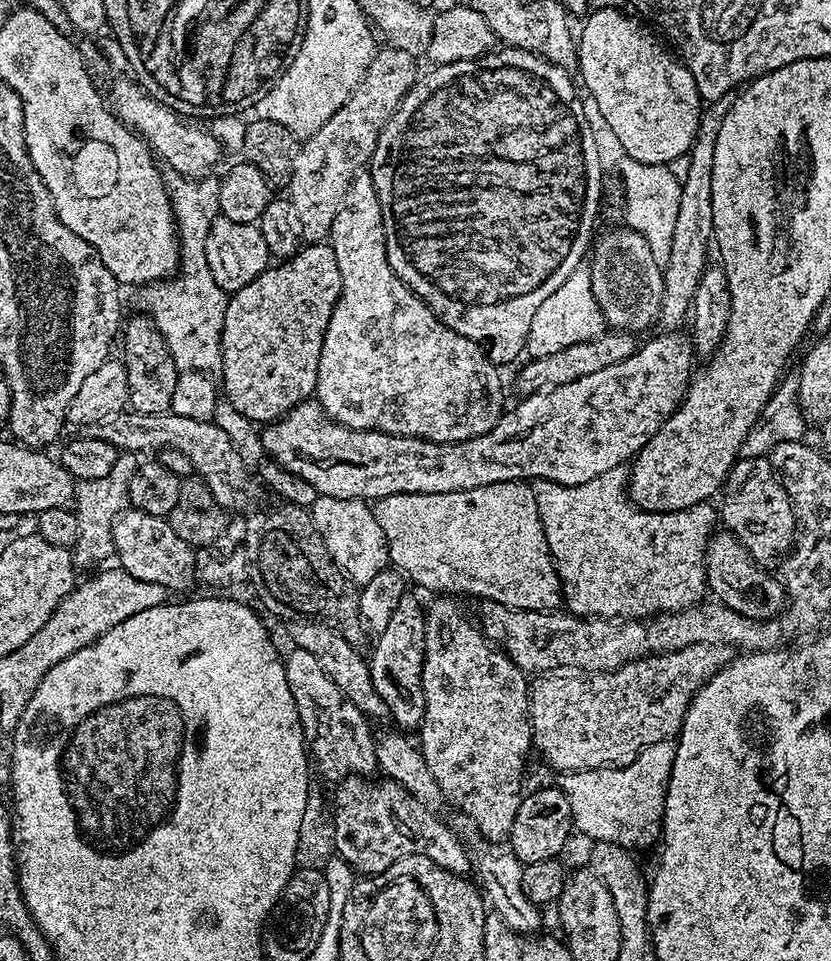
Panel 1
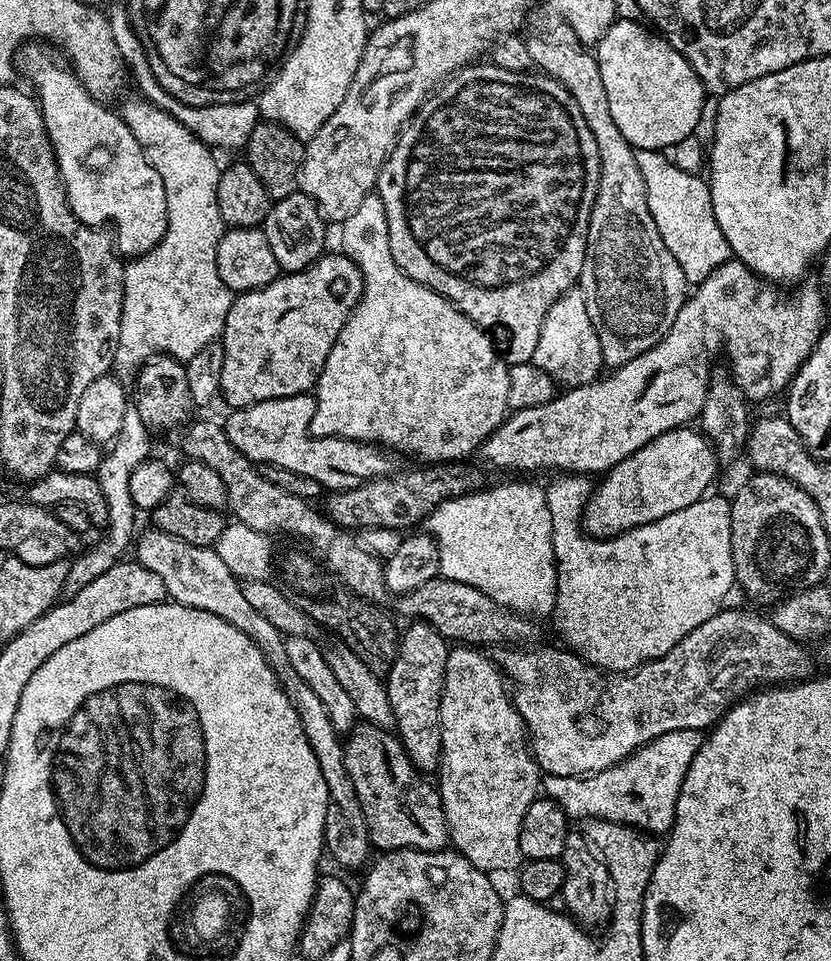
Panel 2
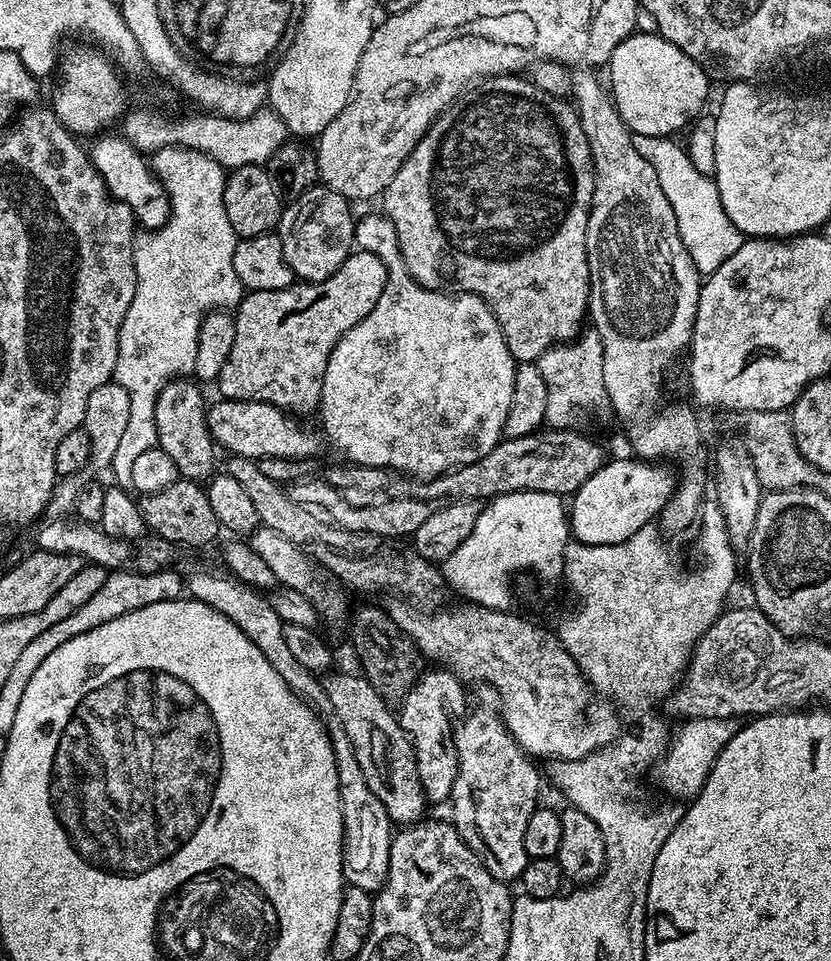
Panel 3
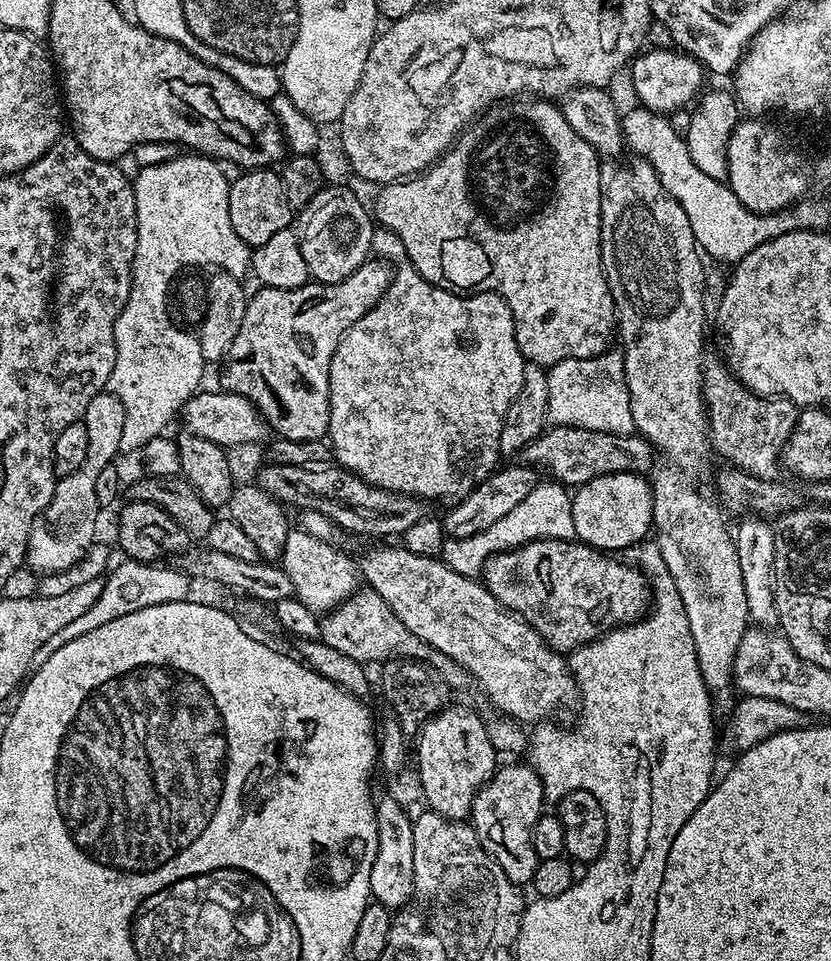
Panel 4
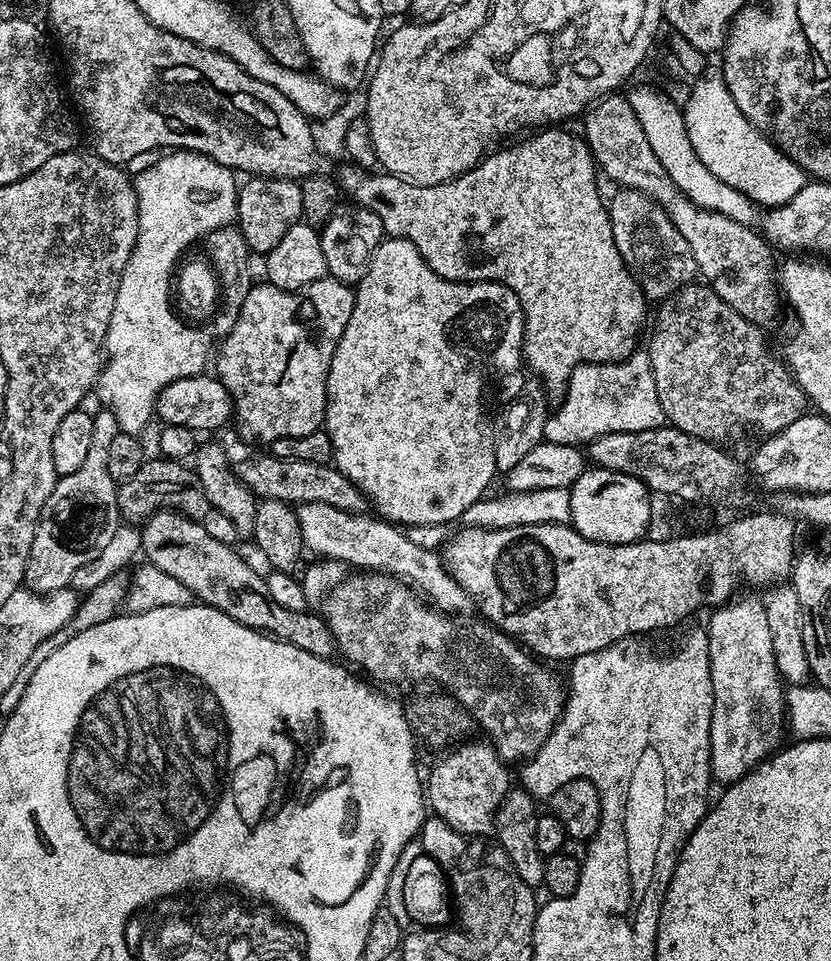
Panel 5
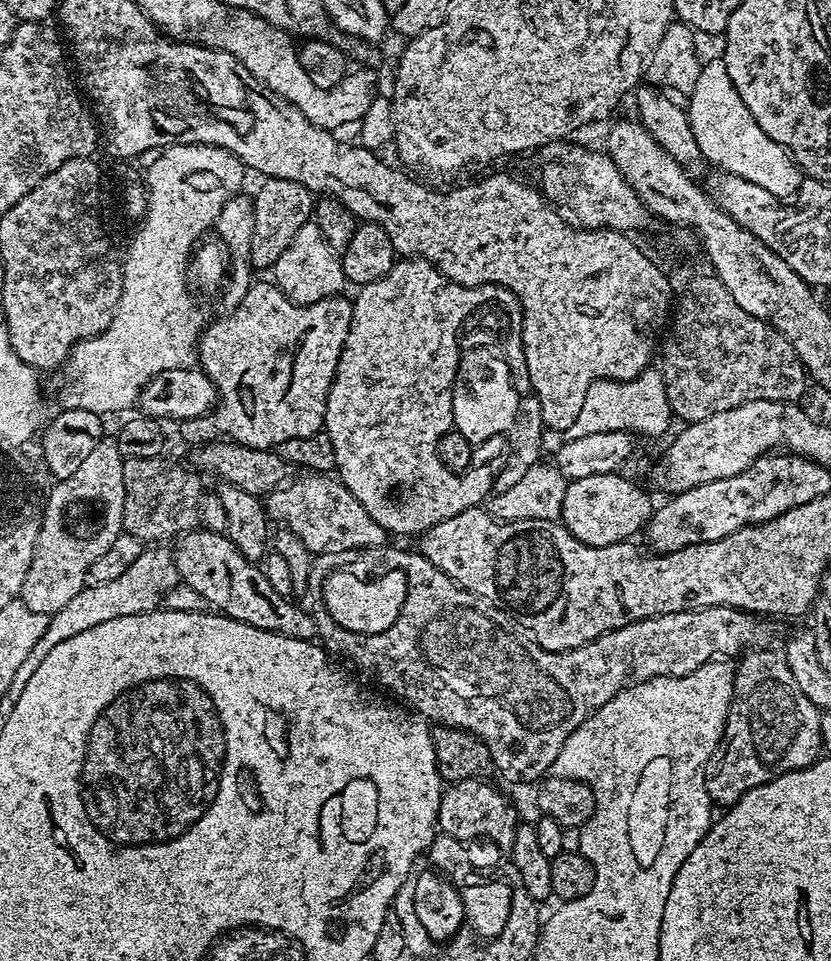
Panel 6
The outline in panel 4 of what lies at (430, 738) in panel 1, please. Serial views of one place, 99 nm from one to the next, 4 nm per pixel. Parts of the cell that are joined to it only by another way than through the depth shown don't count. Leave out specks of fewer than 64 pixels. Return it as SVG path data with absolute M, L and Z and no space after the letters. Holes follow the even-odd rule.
M527 763L497 767L496 773L478 790L472 803L470 823L478 842L488 851L492 861L518 886L531 885L534 870L540 865L534 854L532 831L534 822L545 811L546 797L538 774Z

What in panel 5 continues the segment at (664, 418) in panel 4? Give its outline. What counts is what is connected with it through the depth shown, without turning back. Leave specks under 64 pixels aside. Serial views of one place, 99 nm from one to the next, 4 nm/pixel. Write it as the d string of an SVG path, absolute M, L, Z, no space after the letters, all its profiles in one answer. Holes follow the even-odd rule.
M620 188L617 193L608 204L614 242L624 265L639 280L645 297L649 301L660 302L684 285L693 283L698 276L694 254L686 238L682 238L678 226L670 222L663 206L633 188ZM744 596L741 600L737 598L729 599L727 602L719 605L716 612L708 620L708 640L706 647L708 649L708 665L710 666L710 682L712 683L712 697L714 706L710 714L710 762L712 763L712 780L720 783L720 786L727 786L740 780L747 772L752 771L761 760L768 759L773 752L781 747L780 735L785 735L786 724L782 719L782 709L786 704L786 688L782 683L782 677L779 670L776 669L774 662L774 646L770 642L770 626L766 626L766 610L764 609L763 599L752 596Z

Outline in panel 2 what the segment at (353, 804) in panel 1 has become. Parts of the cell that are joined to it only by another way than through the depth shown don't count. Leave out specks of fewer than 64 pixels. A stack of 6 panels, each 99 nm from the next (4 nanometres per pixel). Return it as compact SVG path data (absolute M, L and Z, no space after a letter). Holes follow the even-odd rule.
M367 722L357 723L351 729L348 738L344 744L344 761L350 774L350 782L354 786L354 794L360 803L360 809L364 812L364 820L368 823L371 847L385 852L393 852L399 848L418 848L423 852L447 849L450 837L440 793L434 787L433 781L431 784L428 781L431 779L425 778L420 769L413 766L412 759L404 752L404 745L399 739L391 731Z

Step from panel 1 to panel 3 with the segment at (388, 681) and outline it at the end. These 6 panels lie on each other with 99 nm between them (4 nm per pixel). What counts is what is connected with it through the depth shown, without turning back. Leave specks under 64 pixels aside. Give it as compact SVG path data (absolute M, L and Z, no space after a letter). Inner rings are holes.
M443 666L433 667L433 672L421 671L416 685L405 694L398 704L398 719L404 733L412 737L412 749L416 755L418 778L429 801L447 801L452 795L454 778L458 774L458 754L454 720L448 717L447 704L460 704L464 700L464 688L459 676Z

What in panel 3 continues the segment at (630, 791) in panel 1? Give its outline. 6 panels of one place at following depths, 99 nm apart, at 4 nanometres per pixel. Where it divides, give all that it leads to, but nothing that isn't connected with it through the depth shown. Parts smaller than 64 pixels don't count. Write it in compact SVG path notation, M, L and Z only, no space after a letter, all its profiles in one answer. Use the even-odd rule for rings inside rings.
M697 716L683 721L684 724L671 737L662 759L655 765L656 780L669 792L669 797L688 796L695 798L700 792L700 788L706 782L718 754L734 738L738 724L735 719L726 718L706 718Z

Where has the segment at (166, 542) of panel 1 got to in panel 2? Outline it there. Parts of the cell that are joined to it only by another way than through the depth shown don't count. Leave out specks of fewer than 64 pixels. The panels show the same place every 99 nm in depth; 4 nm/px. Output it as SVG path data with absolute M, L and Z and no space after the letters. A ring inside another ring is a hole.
M159 530L144 532L135 541L135 563L146 566L146 570L154 570L158 578L162 578L162 586L166 586L168 600L190 606L198 610L206 610L242 630L246 638L250 638L258 646L258 650L272 667L272 672L279 678L284 687L286 698L294 706L298 718L302 722L302 730L306 734L306 742L310 742L310 750L314 750L314 758L318 758L318 766L322 766L322 778L326 778L328 791L328 809L326 810L326 826L324 827L324 843L327 855L333 856L344 868L363 869L369 863L370 841L368 823L364 820L364 812L360 809L358 798L354 794L354 786L350 782L350 774L344 761L344 744L336 727L330 722L330 714L326 714L326 706L322 700L290 666L290 658L286 658L285 635L279 632L254 606L246 599L243 583L236 578L226 566L223 555L215 547L203 548L190 542L182 542L182 538L174 538L174 534L166 534Z

